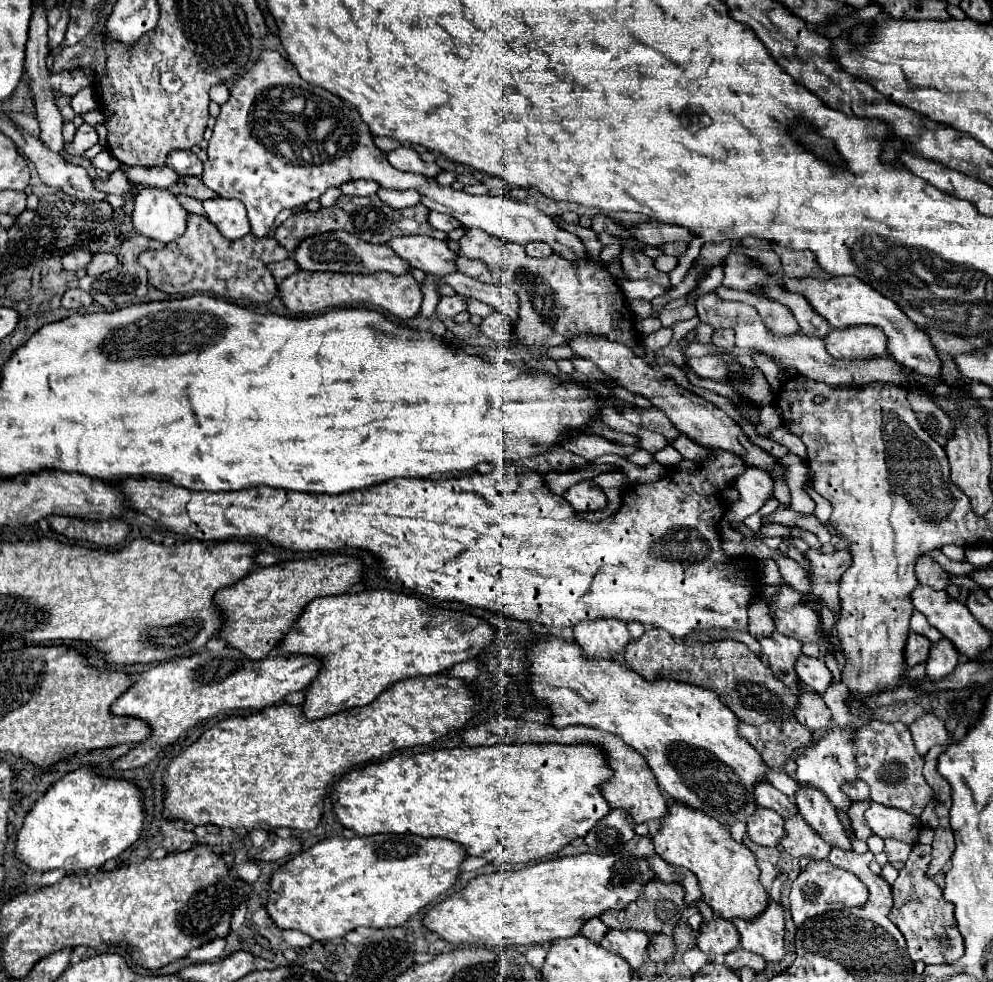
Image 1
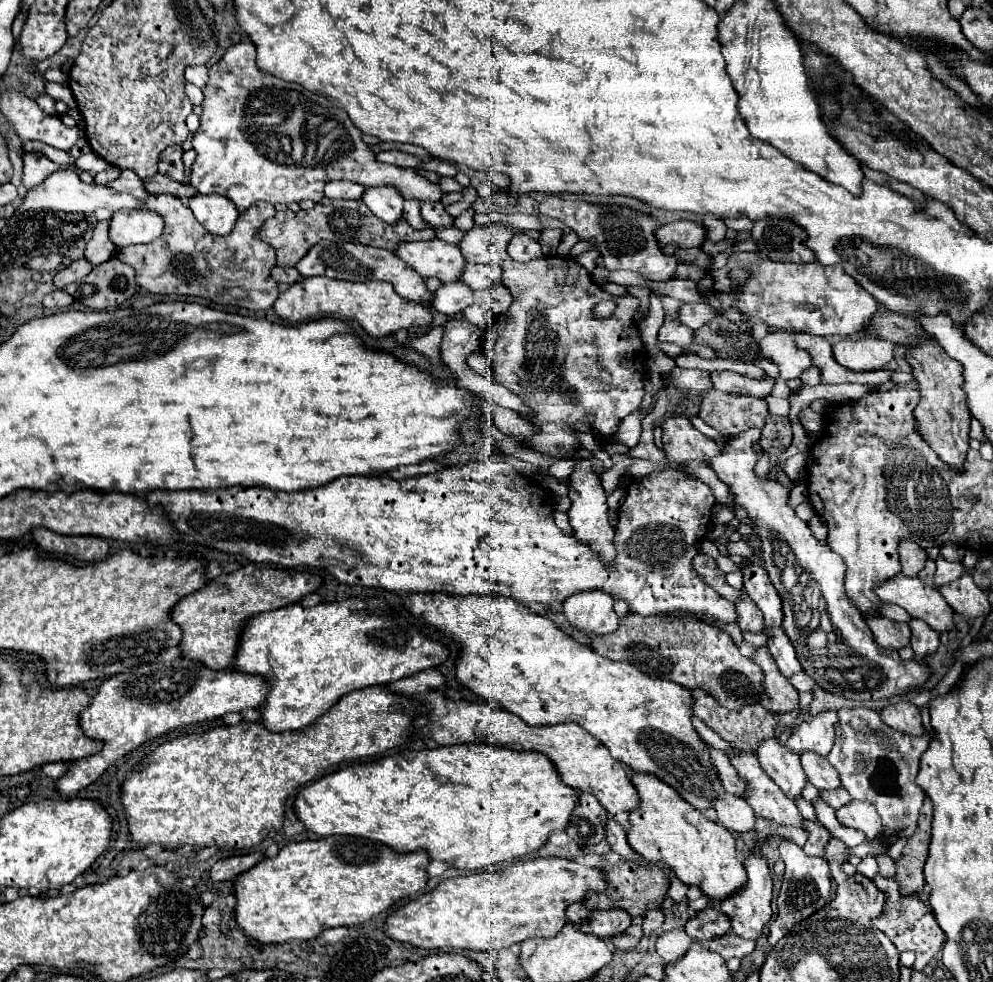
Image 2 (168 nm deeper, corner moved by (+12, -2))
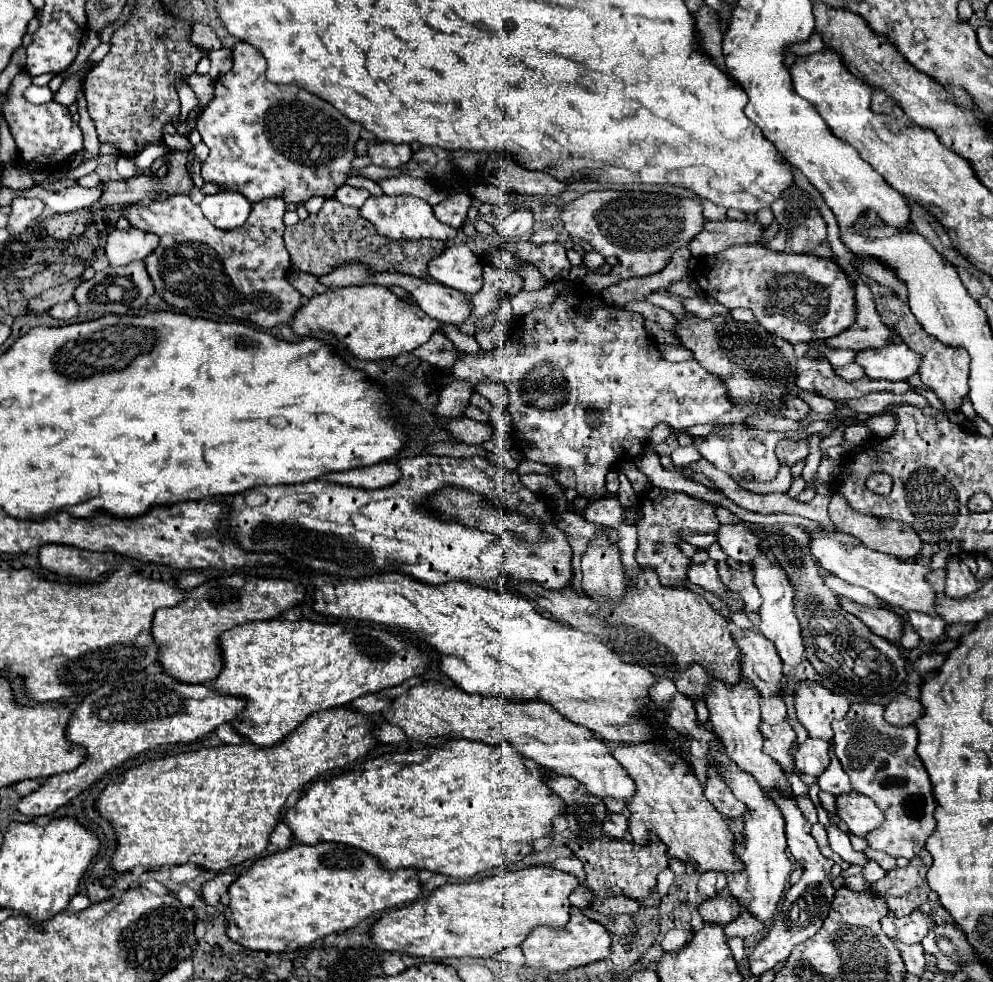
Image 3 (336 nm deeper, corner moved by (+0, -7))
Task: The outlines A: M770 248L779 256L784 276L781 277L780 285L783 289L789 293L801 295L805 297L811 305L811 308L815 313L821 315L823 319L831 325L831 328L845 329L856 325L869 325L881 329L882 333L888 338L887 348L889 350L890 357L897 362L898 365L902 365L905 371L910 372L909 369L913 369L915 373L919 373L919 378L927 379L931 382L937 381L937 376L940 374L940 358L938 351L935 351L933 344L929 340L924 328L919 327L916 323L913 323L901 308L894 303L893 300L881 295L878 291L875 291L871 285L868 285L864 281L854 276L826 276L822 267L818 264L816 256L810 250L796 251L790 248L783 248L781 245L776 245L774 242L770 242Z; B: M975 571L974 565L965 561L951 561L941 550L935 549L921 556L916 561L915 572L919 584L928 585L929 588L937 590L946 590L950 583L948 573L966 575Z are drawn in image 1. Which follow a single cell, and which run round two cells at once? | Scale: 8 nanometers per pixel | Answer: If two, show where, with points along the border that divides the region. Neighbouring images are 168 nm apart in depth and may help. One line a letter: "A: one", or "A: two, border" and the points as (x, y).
A: two, border (784, 276), (805, 276), (826, 276)
B: two, border (927, 554), (932, 556), (948, 572)

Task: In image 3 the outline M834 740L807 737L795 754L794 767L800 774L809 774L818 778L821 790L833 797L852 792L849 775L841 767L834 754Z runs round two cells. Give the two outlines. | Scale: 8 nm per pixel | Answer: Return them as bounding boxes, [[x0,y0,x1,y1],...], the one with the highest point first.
[[794,737,829,777],[818,740,852,797]]

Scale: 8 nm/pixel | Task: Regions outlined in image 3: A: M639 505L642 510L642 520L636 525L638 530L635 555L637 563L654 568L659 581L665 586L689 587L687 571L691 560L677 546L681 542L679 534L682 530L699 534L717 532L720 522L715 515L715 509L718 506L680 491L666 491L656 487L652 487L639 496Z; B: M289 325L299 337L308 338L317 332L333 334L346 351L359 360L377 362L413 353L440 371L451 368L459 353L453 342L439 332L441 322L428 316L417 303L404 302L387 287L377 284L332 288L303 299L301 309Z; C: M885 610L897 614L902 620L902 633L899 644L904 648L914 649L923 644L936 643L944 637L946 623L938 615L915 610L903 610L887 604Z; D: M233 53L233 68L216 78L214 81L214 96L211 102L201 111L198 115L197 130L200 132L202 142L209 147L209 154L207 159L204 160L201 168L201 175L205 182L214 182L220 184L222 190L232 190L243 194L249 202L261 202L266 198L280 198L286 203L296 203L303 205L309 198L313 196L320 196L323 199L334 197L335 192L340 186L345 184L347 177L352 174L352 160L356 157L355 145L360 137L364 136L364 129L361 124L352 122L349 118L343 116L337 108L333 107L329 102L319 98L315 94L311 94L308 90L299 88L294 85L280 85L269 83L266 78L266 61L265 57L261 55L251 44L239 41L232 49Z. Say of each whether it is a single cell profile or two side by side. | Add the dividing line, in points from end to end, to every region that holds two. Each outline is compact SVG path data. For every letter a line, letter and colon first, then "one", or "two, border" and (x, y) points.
A: one
B: two, border (438, 329), (428, 340), (412, 352)
C: two, border (907, 611), (907, 618), (921, 642)
D: one

